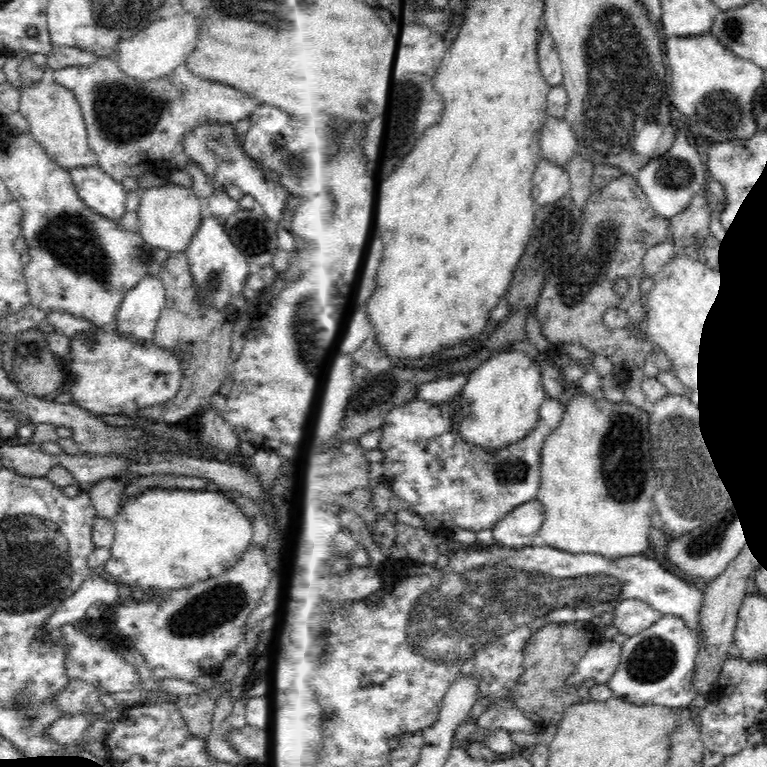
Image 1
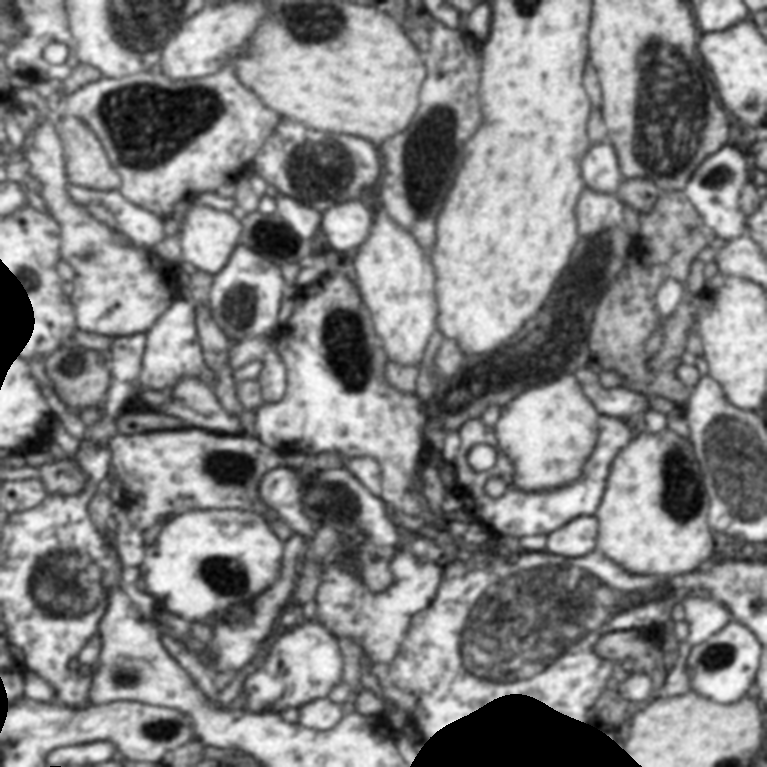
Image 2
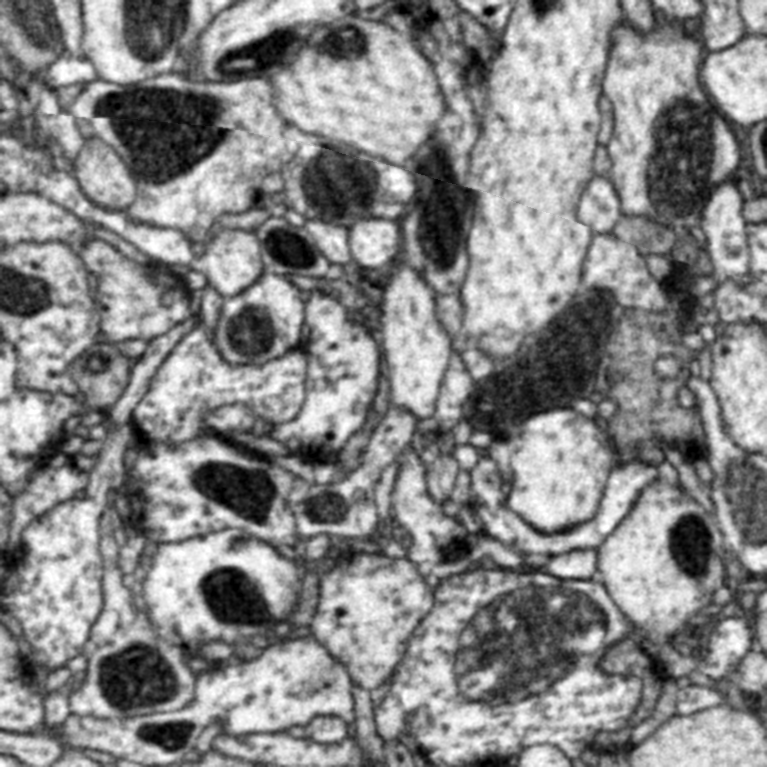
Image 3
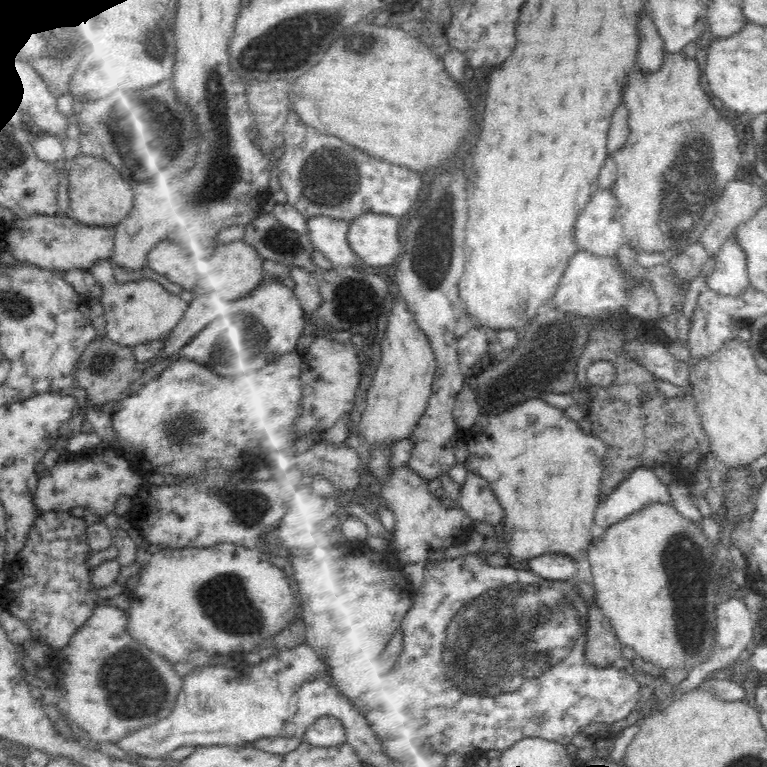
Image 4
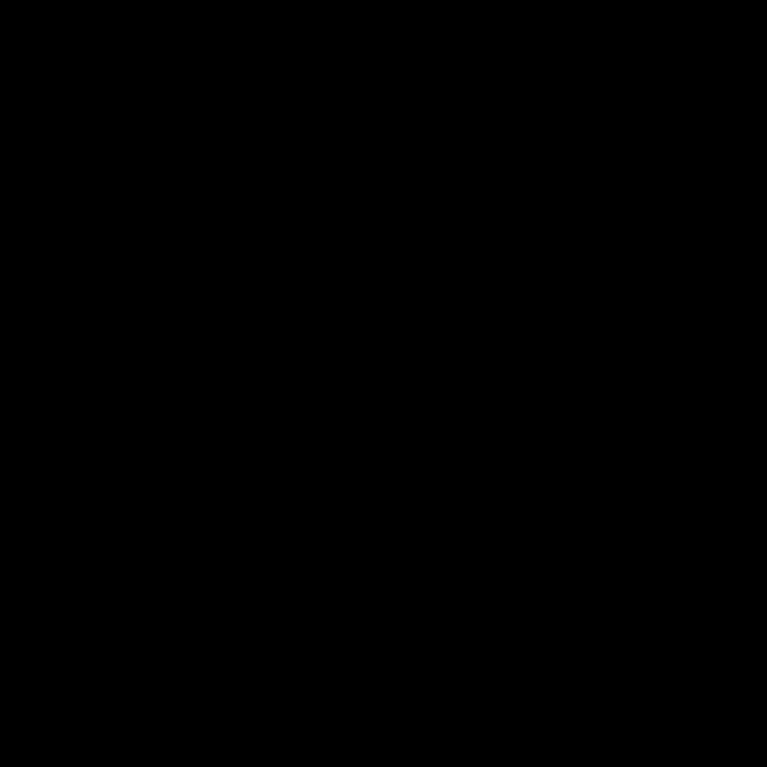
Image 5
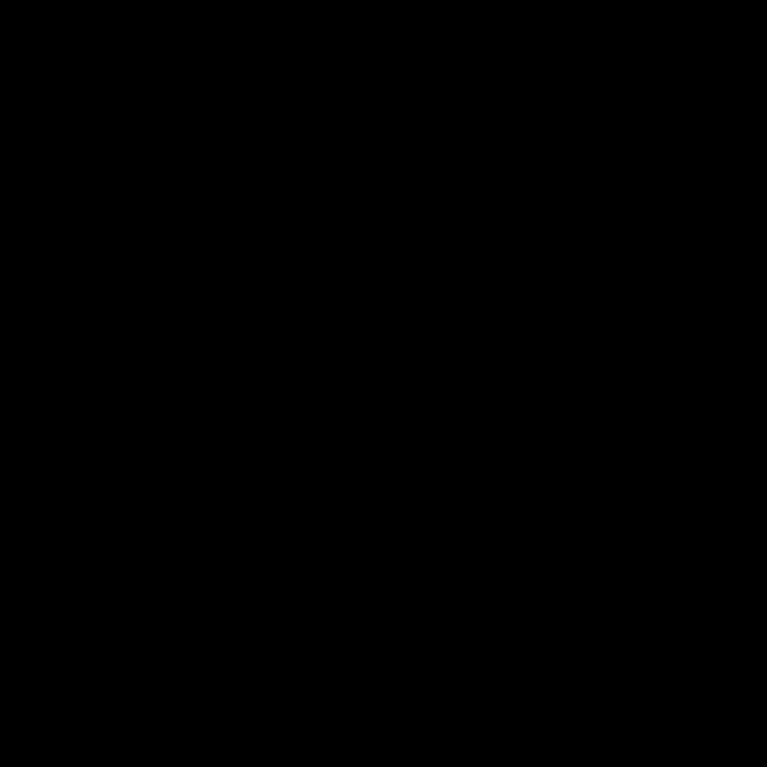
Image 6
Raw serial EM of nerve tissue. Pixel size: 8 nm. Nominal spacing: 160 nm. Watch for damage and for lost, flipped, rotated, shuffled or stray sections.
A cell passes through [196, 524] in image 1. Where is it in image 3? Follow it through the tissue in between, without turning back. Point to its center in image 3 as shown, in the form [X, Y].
[226, 587]

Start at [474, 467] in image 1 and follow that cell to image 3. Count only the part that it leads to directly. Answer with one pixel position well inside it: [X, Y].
[488, 497]

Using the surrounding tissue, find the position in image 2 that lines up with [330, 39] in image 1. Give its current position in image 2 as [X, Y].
[346, 52]

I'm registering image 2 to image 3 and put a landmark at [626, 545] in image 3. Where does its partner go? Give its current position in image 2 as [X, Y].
[619, 521]

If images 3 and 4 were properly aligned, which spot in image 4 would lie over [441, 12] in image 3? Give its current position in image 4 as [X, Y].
[447, 9]

